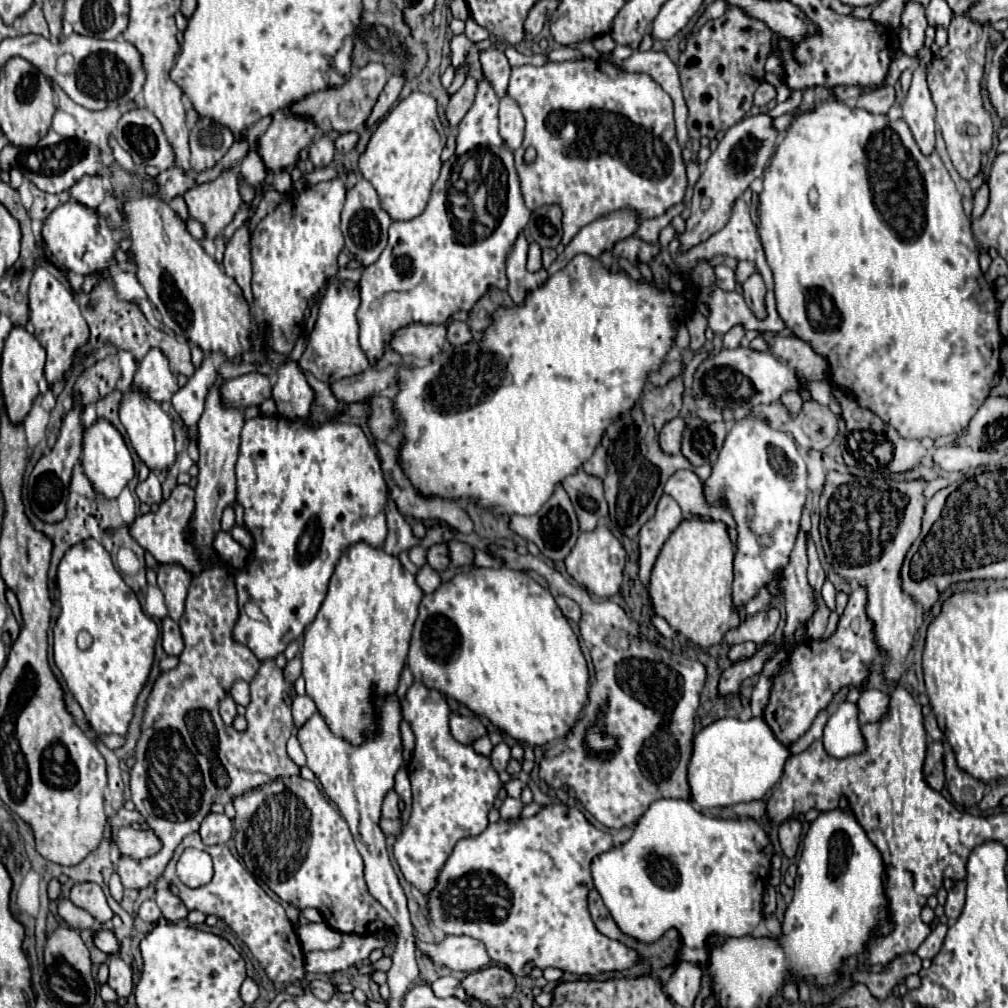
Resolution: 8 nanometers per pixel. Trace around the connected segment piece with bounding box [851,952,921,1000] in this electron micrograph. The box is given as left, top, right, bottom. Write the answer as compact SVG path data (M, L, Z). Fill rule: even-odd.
M911 952L911 954L895 956L877 974L855 971L851 977L854 982L865 984L877 1000L887 1000L889 992L897 984L901 984L909 974L917 974L919 970L921 970L921 958L915 952Z

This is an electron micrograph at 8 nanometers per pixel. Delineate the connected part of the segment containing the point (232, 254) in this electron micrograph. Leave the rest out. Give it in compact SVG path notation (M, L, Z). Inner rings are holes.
M249 220L235 230L233 238L225 248L225 274L233 276L233 280L243 290L245 298L253 302L251 294L251 234L249 234Z

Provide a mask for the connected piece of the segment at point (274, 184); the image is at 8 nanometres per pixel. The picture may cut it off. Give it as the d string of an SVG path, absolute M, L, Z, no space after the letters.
M281 171L273 175L270 182L271 188L279 192L288 192L292 189L291 174L287 171Z

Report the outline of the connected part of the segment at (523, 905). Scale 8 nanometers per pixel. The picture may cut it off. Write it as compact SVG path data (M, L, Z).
M551 804L551 806L543 806L539 814L535 814L533 818L521 818L521 820L513 820L513 822L505 822L505 820L499 820L495 824L489 824L481 834L477 836L469 836L469 838L463 838L459 840L459 844L455 844L455 850L451 852L451 856L447 858L447 862L443 864L439 876L437 876L437 882L435 882L435 888L419 900L419 908L423 912L423 916L429 920L429 926L437 932L443 932L443 934L465 934L465 936L471 936L471 938L477 938L485 944L487 948L487 954L493 962L505 966L511 970L513 976L529 976L531 968L539 966L541 970L553 966L553 968L559 968L559 970L567 970L567 972L573 972L573 974L599 974L599 972L613 972L613 970L627 970L629 966L633 966L639 958L639 954L631 948L627 948L625 944L617 942L617 940L611 940L607 936L603 936L591 916L589 916L589 910L587 910L587 894L589 890L593 888L593 880L591 880L591 870L589 870L589 864L591 860L601 854L601 852L607 852L611 850L613 844L611 844L611 834L595 828L577 808L569 808L565 804Z

